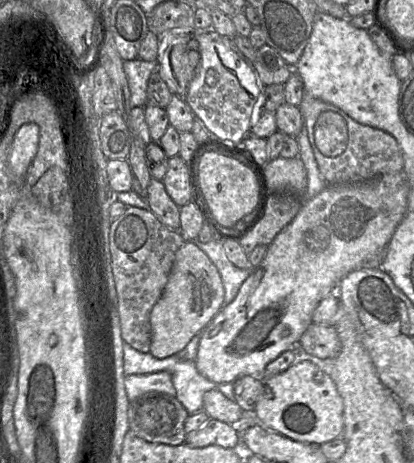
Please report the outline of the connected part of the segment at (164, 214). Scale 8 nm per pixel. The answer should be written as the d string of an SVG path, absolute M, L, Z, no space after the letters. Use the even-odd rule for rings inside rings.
M151 177L147 187L147 202L149 209L162 224L171 230L179 230L180 207L169 197L162 181Z

